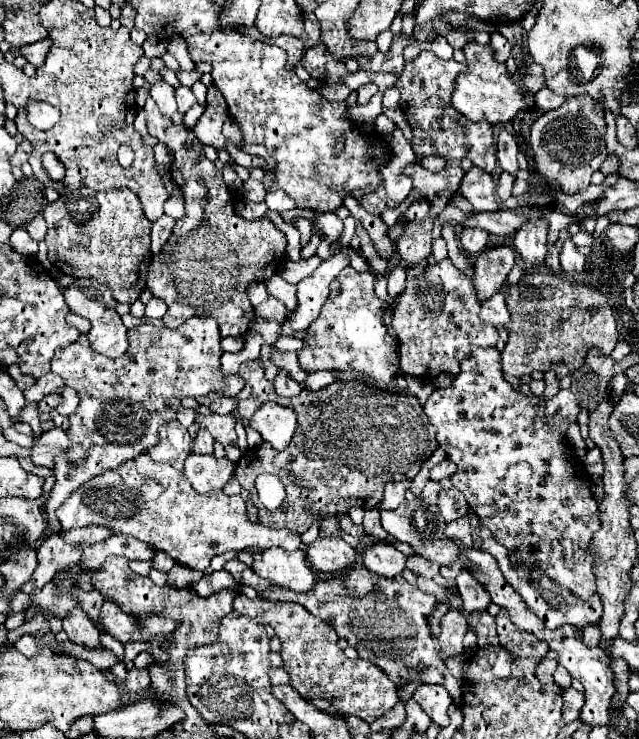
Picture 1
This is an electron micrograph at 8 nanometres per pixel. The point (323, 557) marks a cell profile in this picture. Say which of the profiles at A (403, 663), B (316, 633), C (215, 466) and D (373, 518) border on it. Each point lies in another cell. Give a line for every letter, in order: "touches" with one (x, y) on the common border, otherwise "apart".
A: touches (341, 573)
B: apart
C: apart
D: apart

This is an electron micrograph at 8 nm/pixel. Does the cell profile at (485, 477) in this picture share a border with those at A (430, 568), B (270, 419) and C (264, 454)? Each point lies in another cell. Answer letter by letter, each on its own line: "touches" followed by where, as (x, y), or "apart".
A: apart
B: apart
C: touches (431, 424)

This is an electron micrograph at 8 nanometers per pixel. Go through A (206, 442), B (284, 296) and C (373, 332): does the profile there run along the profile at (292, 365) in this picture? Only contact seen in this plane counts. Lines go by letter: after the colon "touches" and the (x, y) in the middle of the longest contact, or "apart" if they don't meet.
A: apart
B: apart
C: touches (300, 365)

